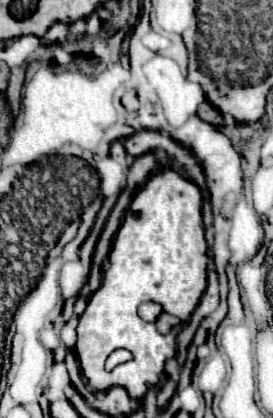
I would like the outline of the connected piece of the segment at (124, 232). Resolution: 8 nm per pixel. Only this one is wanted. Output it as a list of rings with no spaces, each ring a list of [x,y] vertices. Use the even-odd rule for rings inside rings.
[[[160,168],[134,192],[134,198],[112,242],[112,250],[108,256],[110,268],[104,272],[102,284],[92,294],[78,324],[78,342],[74,350],[76,350],[84,376],[96,390],[108,390],[108,386],[124,386],[132,398],[142,398],[148,386],[158,384],[158,376],[164,370],[164,362],[174,356],[176,334],[180,326],[170,328],[168,334],[160,334],[154,324],[144,322],[138,316],[138,306],[140,302],[146,302],[146,300],[158,302],[164,308],[164,312],[180,318],[180,324],[184,324],[190,318],[192,310],[196,308],[202,292],[206,290],[206,264],[208,264],[208,246],[204,240],[200,202],[202,202],[200,188],[174,168]],[[118,348],[132,352],[132,360],[108,372],[104,368],[104,362]]]

